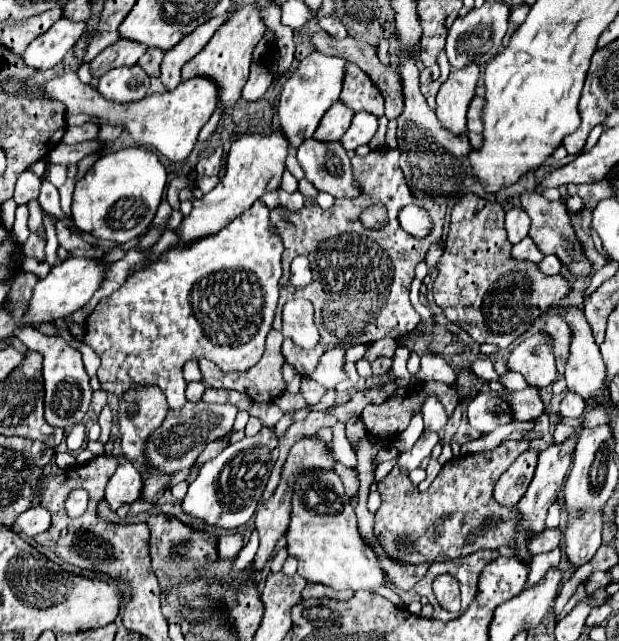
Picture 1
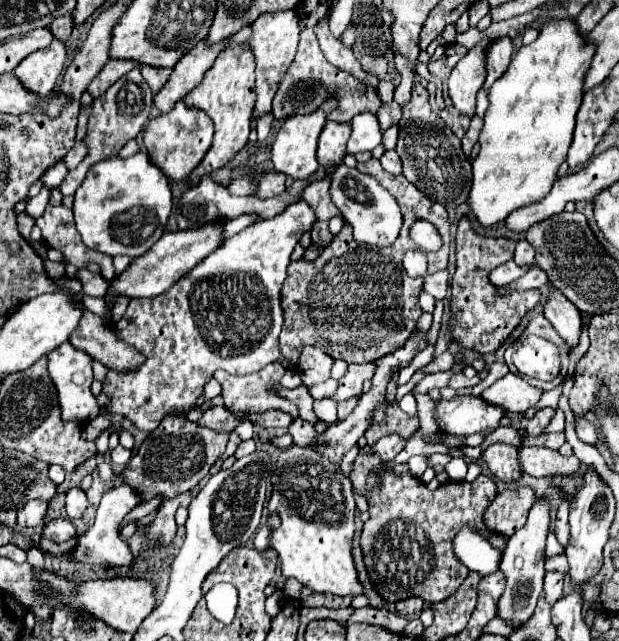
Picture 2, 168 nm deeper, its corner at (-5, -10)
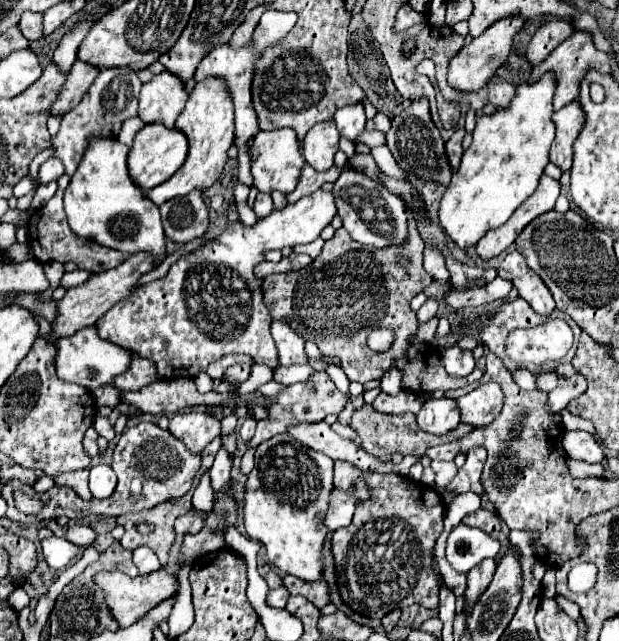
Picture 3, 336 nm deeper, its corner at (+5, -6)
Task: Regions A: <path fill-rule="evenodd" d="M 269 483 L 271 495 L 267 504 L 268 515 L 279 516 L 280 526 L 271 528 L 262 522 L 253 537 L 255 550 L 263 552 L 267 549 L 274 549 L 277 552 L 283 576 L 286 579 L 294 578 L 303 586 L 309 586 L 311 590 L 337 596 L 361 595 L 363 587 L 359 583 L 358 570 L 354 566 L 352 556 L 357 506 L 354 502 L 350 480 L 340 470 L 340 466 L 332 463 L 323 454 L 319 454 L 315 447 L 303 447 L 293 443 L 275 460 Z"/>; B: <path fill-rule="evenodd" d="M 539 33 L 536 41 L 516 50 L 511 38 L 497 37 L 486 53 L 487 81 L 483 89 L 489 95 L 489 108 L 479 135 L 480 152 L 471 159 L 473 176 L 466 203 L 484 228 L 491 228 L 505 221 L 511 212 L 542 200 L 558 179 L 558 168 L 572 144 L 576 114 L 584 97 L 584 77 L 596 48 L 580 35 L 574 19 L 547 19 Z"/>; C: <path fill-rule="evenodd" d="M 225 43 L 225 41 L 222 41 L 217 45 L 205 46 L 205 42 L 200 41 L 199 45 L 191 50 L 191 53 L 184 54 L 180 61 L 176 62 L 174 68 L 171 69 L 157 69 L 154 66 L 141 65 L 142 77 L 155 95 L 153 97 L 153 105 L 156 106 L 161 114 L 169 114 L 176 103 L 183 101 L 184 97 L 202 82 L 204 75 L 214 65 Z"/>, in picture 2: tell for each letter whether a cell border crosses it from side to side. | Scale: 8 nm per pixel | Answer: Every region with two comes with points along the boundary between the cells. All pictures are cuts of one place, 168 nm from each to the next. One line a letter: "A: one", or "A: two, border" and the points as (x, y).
A: one
B: two, border (514, 49), (507, 69), (490, 87), (490, 91), (487, 93)
C: two, border (171, 69), (167, 80), (154, 94)

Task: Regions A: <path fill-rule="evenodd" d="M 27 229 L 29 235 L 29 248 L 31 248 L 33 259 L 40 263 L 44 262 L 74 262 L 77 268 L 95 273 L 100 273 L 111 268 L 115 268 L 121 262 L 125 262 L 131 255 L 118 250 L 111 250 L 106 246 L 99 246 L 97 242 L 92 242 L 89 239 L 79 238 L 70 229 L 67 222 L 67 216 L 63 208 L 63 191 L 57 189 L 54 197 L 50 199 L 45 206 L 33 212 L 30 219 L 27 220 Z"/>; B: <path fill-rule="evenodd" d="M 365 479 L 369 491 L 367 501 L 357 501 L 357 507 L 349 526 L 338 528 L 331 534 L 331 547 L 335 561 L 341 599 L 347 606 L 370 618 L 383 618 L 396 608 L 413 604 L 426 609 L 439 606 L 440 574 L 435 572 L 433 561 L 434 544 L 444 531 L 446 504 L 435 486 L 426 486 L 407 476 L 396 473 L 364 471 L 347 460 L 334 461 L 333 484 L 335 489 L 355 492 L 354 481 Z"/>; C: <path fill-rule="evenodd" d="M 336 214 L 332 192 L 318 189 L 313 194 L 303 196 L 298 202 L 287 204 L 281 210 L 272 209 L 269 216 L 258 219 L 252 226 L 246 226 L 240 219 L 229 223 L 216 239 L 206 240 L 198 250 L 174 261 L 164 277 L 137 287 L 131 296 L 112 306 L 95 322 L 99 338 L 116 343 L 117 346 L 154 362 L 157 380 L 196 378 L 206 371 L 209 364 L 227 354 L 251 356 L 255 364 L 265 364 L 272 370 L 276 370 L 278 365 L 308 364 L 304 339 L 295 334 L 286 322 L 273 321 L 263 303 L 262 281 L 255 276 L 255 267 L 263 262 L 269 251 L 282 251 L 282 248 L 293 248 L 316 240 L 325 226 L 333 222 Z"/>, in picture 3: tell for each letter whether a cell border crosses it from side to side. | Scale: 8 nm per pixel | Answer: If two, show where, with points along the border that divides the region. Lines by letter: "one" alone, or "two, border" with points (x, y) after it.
A: one
B: one
C: two, border (272, 320), (270, 332), (277, 350), (279, 364)

